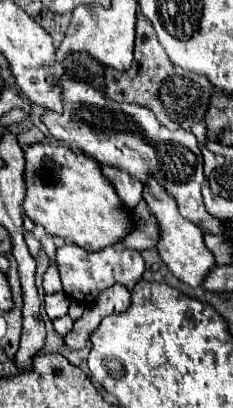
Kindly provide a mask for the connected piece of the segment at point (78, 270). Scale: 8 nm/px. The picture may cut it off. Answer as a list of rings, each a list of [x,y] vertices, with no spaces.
[[[63,244],[57,250],[57,266],[61,272],[65,294],[85,306],[93,304],[93,300],[97,300],[97,296],[105,288],[111,288],[113,284],[123,284],[125,288],[131,290],[145,272],[145,262],[137,250],[117,248],[117,246],[109,246],[99,252],[87,252],[75,244]]]

